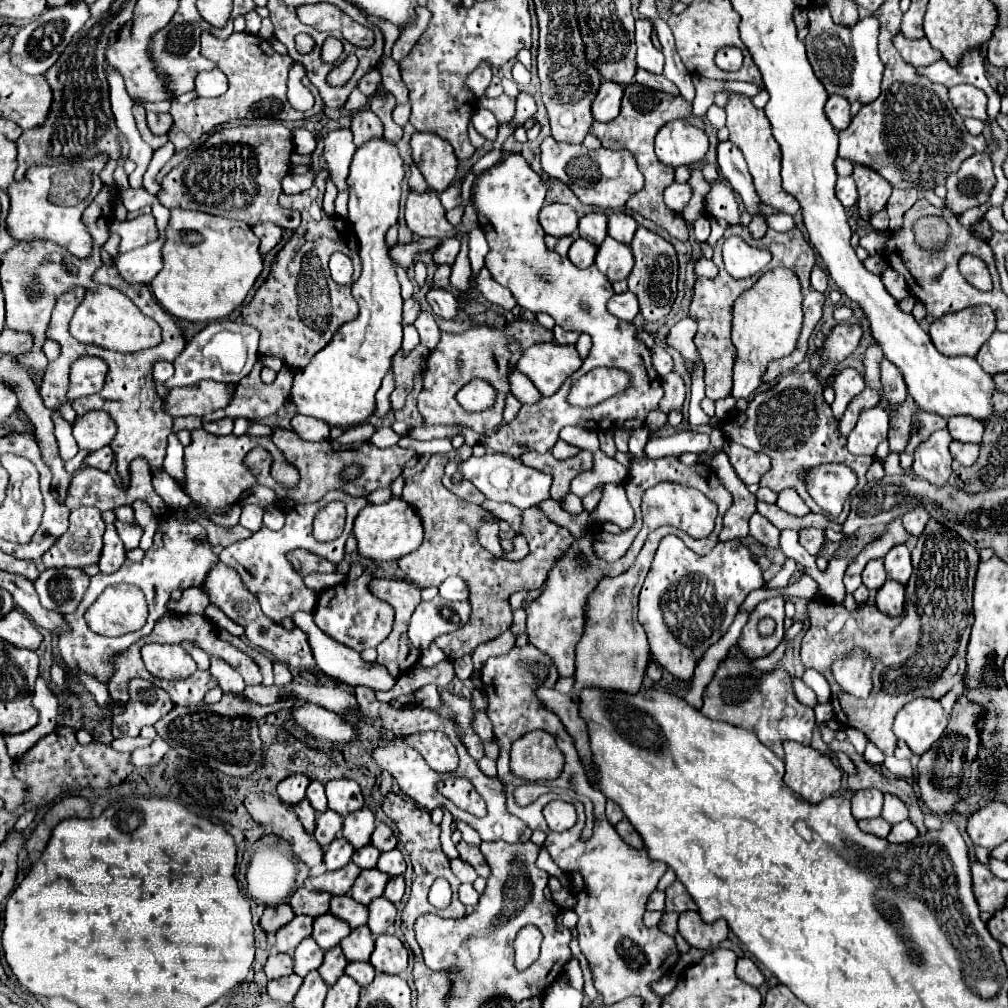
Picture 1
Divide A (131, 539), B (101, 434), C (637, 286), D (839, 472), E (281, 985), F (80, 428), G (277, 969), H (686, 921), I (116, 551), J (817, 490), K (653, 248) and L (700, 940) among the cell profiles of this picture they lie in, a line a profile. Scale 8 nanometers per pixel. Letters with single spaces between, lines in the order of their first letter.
A
B F
C K
D J
E
G
H L
I

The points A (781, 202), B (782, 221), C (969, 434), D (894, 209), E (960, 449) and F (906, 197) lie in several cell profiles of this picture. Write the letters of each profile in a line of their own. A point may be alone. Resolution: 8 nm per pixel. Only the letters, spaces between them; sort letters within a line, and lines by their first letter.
A
B
C
D F
E

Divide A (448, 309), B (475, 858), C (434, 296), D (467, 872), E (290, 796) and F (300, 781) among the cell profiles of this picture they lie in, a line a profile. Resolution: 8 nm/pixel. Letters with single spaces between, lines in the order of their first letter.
A C
B
D
E F

